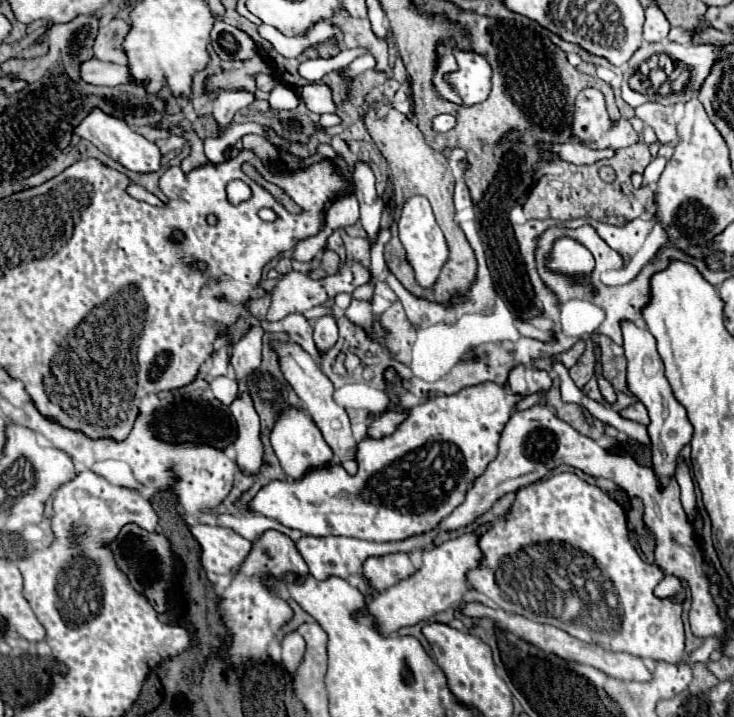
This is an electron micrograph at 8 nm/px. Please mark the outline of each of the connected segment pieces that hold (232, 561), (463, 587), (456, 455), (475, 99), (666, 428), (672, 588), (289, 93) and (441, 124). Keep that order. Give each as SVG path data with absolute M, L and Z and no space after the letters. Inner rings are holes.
M192 525L190 533L200 545L200 563L206 577L220 596L232 583L234 577L230 575L238 571L252 549L252 543L234 529L218 525Z
M462 535L438 547L430 547L424 551L422 569L418 569L412 577L400 581L398 585L378 593L378 597L374 595L360 613L372 619L380 635L394 635L402 627L430 621L436 613L448 607L456 607L464 599L464 595L470 591L470 585L466 583L466 571L478 567L480 561L482 551L478 547L478 535Z
M496 383L466 387L456 395L432 397L426 403L408 409L406 419L392 435L380 439L364 437L358 441L358 471L354 475L350 475L340 463L330 461L322 467L312 467L300 479L270 481L254 495L246 509L268 519L276 519L284 527L298 529L310 537L342 535L374 543L388 543L430 531L464 501L466 489L472 487L474 479L480 477L488 463L496 457L500 433L518 401L518 395L508 395L506 389L498 387Z
M452 47L452 53L456 57L458 69L454 73L448 73L444 81L456 89L466 107L486 101L490 95L492 79L492 67L486 63L486 57L472 49L462 51L456 47Z
M624 321L622 323L624 333L624 351L626 351L626 383L628 391L638 397L648 409L648 435L650 435L650 449L652 449L652 469L654 475L658 475L658 485L666 487L670 479L676 475L676 459L684 445L692 439L692 423L688 421L686 409L676 401L670 383L664 377L664 363L656 351L656 339L650 335L648 329L640 329L636 323Z
M664 575L664 579L654 589L654 595L658 599L676 599L676 603L682 605L686 601L686 587L684 587L682 579L678 579L674 575Z
M276 85L276 87L270 91L268 103L270 103L270 109L286 109L286 111L290 111L290 109L296 109L296 107L298 107L300 99L298 99L296 91L292 91L290 87L286 87L286 85Z
M438 115L433 119L432 125L437 132L446 132L455 127L456 118L452 115Z

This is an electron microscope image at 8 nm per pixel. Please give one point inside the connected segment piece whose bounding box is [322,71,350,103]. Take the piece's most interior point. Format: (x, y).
(335, 81)

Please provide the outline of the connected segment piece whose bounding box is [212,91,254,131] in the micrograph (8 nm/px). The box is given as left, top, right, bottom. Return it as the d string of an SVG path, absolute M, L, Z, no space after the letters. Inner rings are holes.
M224 91L224 93L220 93L212 101L212 109L214 109L212 115L214 115L214 121L216 121L218 129L220 131L228 129L236 111L244 109L252 101L254 101L254 95L248 93L248 91Z

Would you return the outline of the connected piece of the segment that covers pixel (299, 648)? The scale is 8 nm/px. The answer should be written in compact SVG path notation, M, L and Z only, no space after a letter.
M298 631L294 633L288 633L282 641L282 667L292 675L296 677L296 671L302 663L302 657L304 657L304 651L306 651L306 643L302 639L302 635Z

